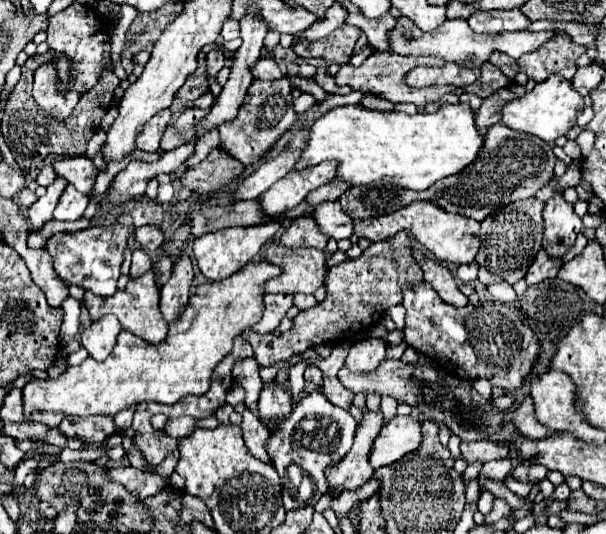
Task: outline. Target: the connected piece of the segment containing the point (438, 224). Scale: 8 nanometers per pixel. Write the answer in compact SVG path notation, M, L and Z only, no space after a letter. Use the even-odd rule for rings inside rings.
M424 201L410 203L408 207L402 207L384 217L376 217L376 219L368 219L368 221L354 221L354 233L358 237L366 237L372 241L382 241L382 239L394 237L398 231L408 231L436 259L454 263L454 265L472 263L478 253L478 247L480 247L480 239L478 239L480 223L478 221L462 217L462 215L446 213L444 209L440 209L434 203L424 203Z

